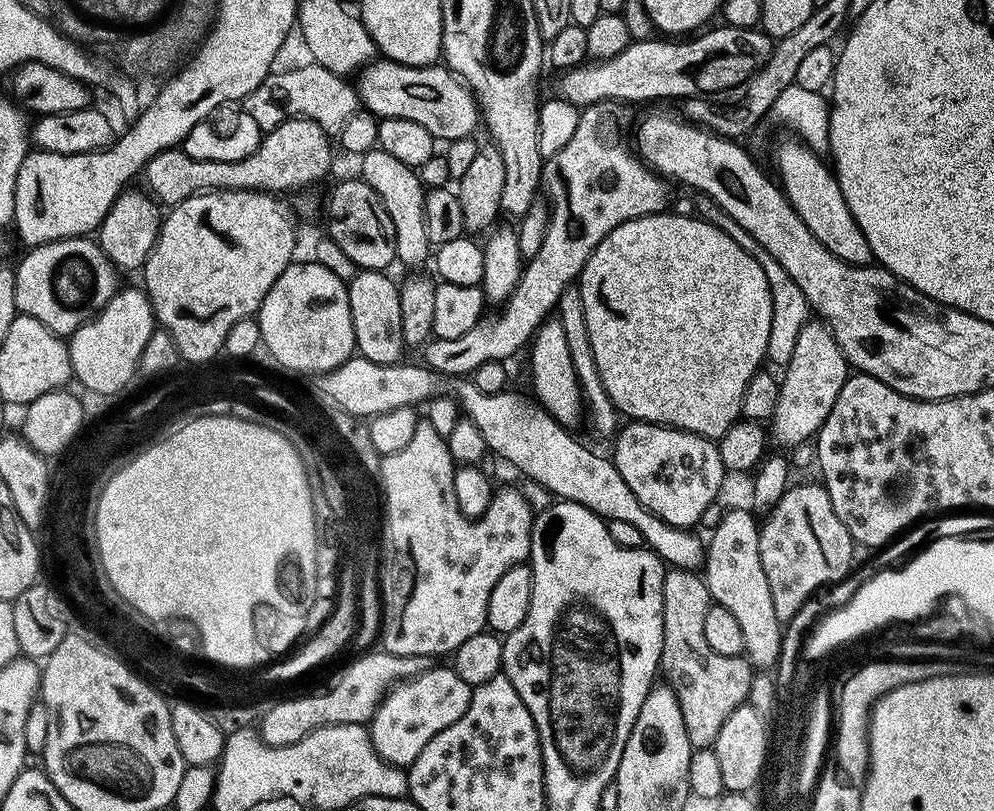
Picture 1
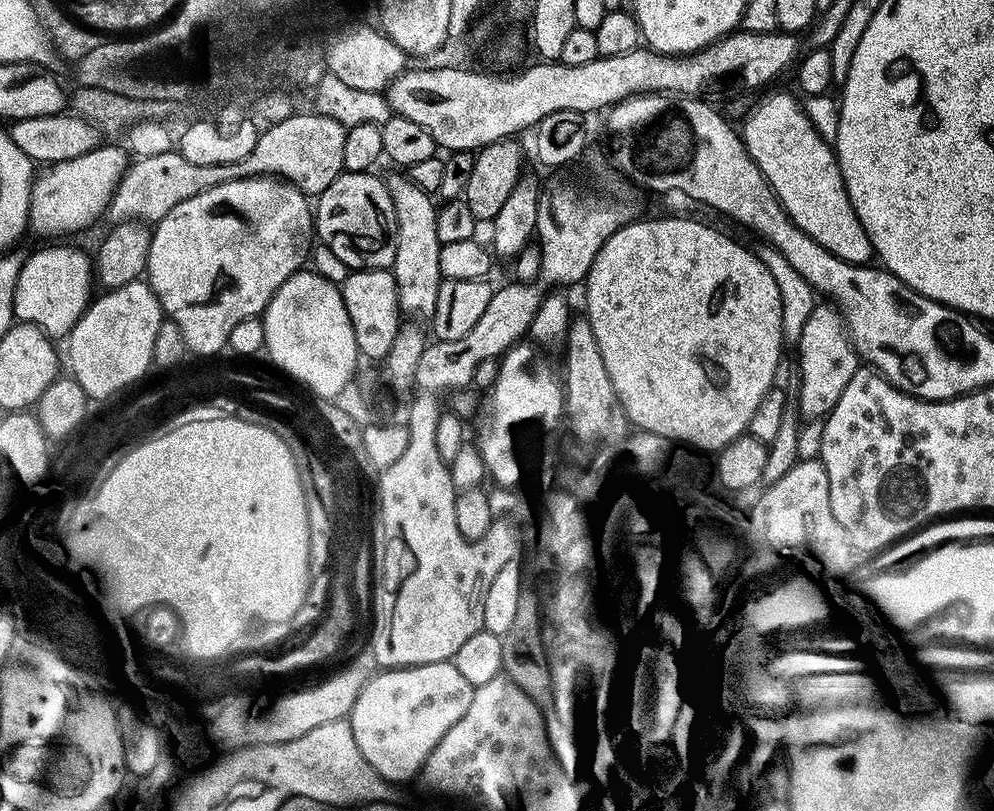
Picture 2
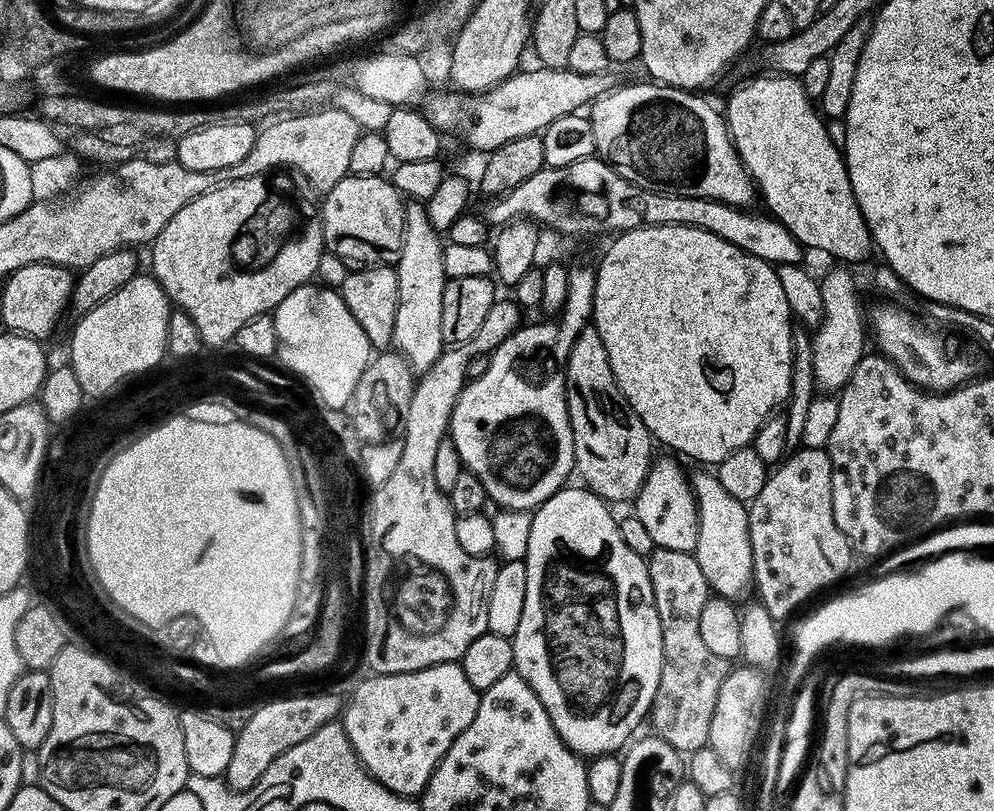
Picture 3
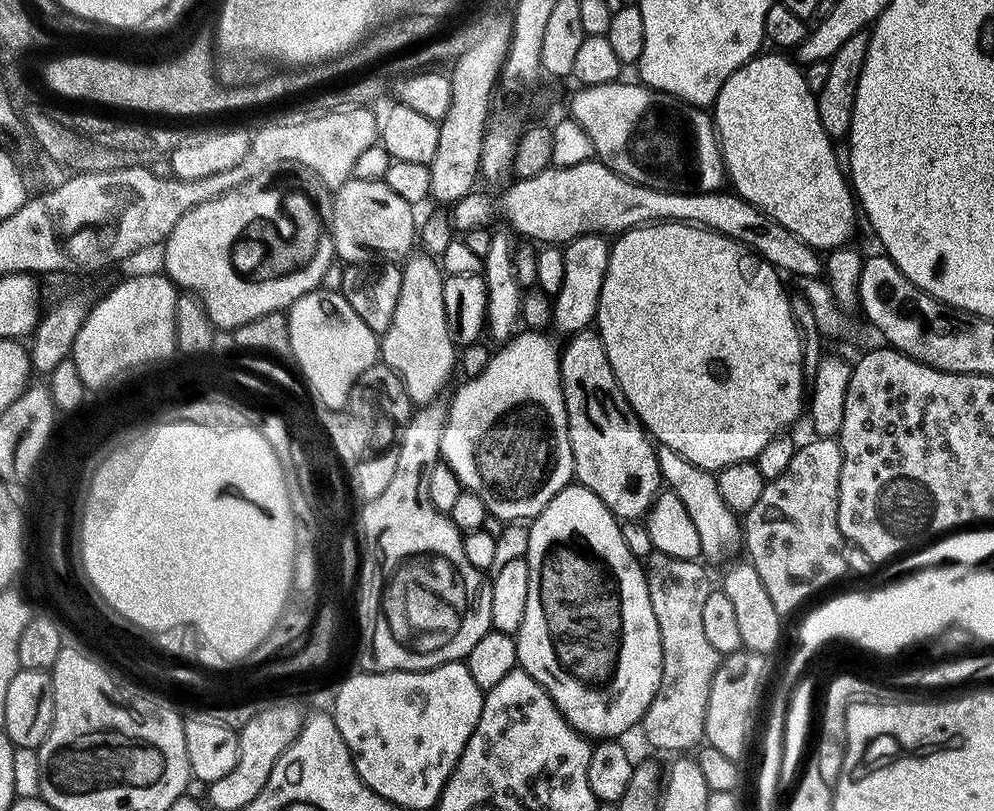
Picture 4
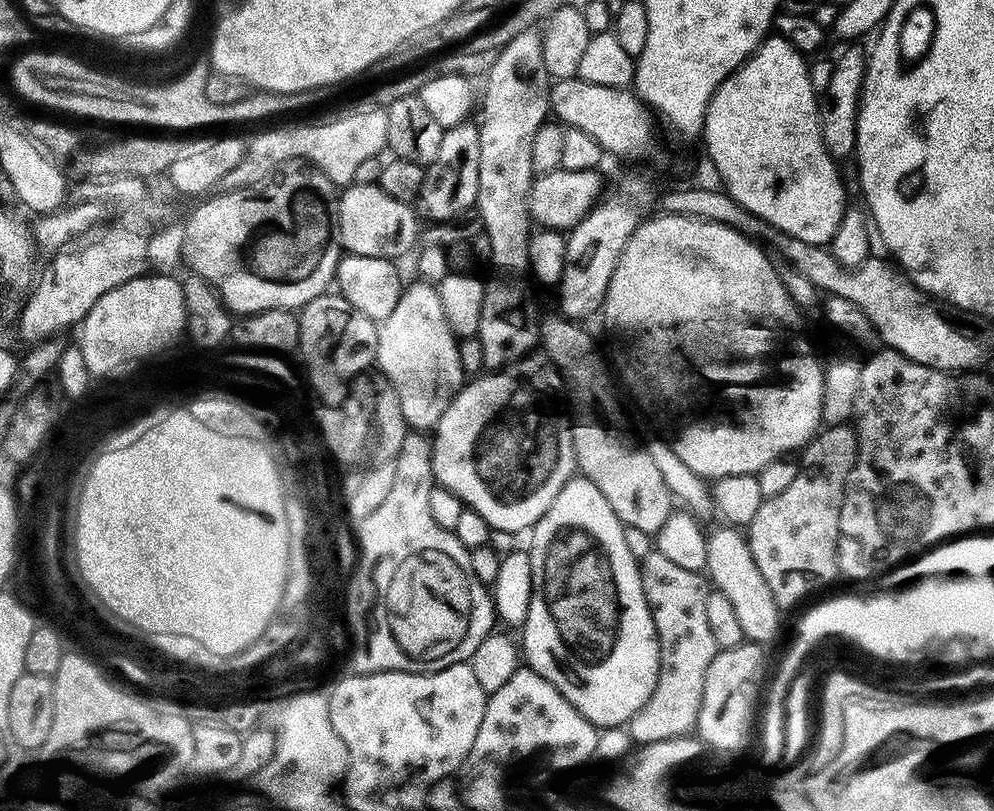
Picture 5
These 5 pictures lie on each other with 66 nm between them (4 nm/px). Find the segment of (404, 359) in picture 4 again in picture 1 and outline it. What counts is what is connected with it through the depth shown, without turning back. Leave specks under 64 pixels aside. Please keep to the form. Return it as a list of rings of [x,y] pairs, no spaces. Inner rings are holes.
[[[373,148],[364,154],[362,162],[361,179],[379,194],[387,213],[390,214],[391,222],[394,223],[397,261],[401,265],[403,263],[408,266],[420,265],[427,256],[429,259],[432,245],[427,237],[424,214],[426,189],[419,178],[419,173],[379,148]]]

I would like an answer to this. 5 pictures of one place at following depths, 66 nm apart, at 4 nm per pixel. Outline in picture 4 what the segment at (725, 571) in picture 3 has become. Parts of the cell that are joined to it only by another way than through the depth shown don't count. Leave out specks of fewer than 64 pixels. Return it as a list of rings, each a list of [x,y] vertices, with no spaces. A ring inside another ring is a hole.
[[[659,444],[655,449],[661,479],[676,496],[682,499],[682,504],[686,506],[687,513],[697,527],[701,555],[706,560],[722,559],[736,544],[739,545],[742,530],[737,513],[726,506],[718,491],[715,475],[707,469],[694,466],[665,444]]]

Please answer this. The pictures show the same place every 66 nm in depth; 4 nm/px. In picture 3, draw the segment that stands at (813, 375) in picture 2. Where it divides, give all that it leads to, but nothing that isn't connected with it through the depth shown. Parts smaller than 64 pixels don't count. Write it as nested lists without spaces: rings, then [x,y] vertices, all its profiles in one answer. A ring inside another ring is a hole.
[[[836,266],[825,276],[819,277],[822,294],[822,314],[820,323],[811,333],[812,373],[816,379],[817,389],[839,390],[854,374],[858,362],[866,354],[864,332],[866,336],[866,312],[860,309],[860,296],[856,293],[856,280],[852,277],[853,269],[848,266]]]

